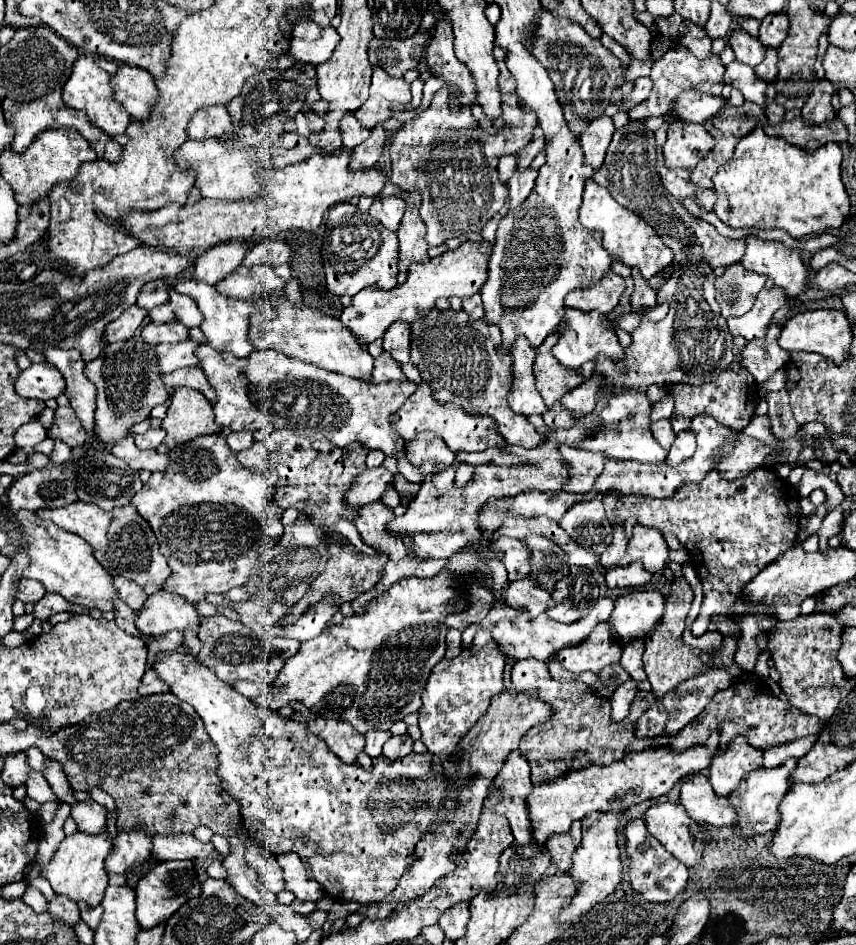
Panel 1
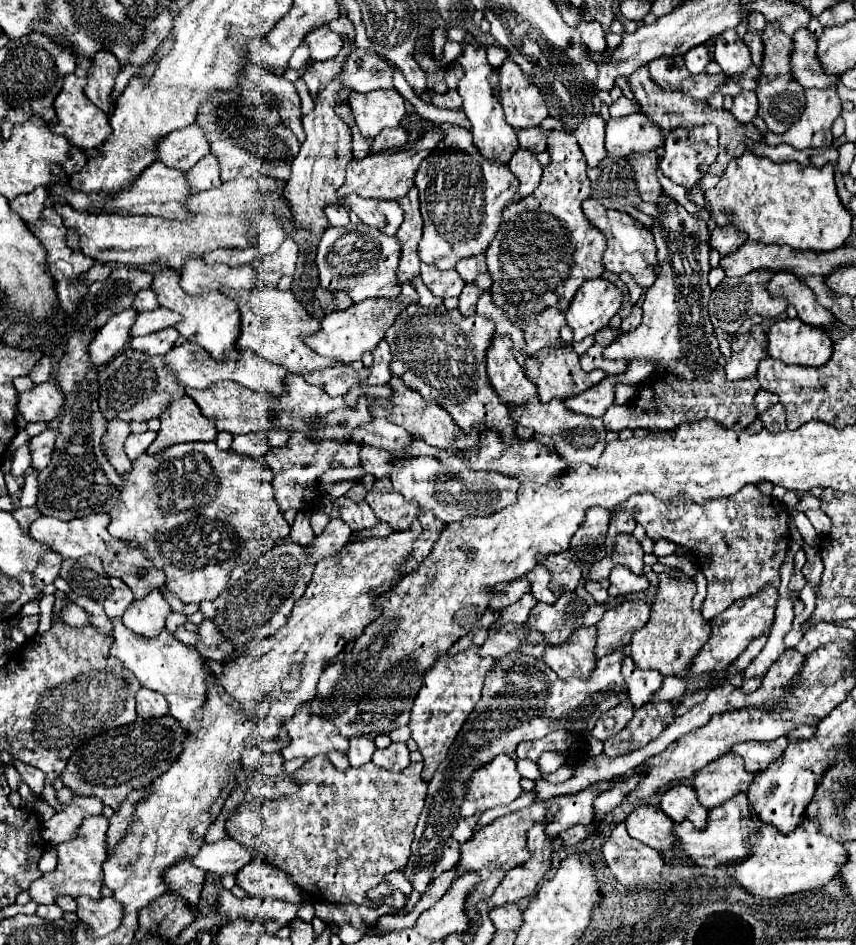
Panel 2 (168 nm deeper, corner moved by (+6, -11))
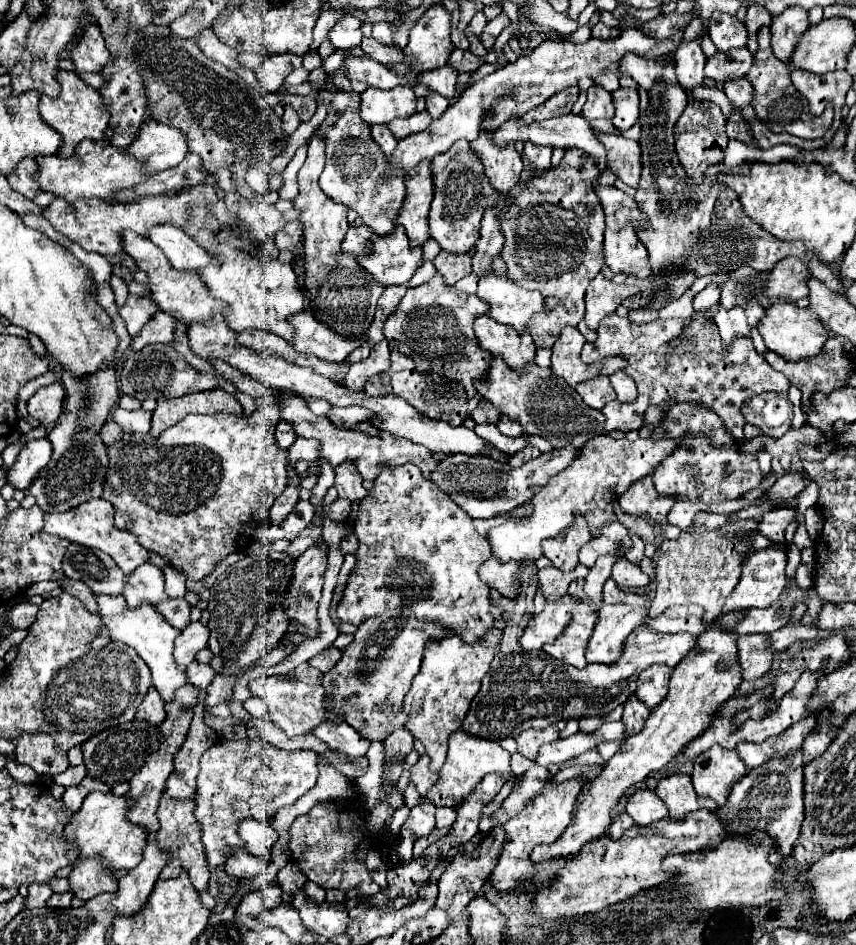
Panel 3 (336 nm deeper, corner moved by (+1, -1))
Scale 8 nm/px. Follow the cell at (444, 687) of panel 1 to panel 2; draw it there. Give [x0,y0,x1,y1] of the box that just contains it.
[409,646,493,779]

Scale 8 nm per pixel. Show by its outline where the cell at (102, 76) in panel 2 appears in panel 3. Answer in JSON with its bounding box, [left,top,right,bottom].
[72,25,110,73]

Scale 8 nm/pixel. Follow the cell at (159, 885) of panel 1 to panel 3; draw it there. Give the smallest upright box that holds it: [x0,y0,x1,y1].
[194,739,318,869]

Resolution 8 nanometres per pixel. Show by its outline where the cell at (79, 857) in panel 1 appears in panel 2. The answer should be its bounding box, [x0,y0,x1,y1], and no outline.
[29,815,109,905]

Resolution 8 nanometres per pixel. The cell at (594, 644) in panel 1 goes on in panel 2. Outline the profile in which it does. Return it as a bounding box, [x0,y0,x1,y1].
[543,627,597,679]

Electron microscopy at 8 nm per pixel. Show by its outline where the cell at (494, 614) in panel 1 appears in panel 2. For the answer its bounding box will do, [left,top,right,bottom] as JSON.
[490,593,537,632]

